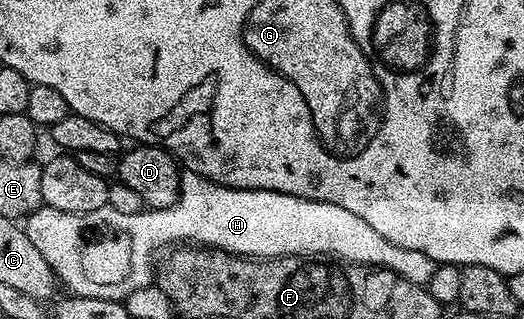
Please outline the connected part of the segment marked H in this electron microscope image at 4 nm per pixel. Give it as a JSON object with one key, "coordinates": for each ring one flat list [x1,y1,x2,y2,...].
{"coordinates":[[192,172,182,173,181,191,175,200,175,204,171,204,162,210,150,210,146,208,138,212,135,216,127,216,123,212,115,212,115,208,107,205,99,208,95,212,76,214,75,212,59,212,59,208,51,208,43,204,37,211,24,219,23,229,27,237,31,240,31,244,35,244,35,248,39,248,39,252,43,252,43,260,47,260,47,264,51,264,53,273,57,275,60,285,62,287,66,286,66,291,69,294,99,296,103,300,124,300,128,298,131,292,150,285,155,278,155,262,153,266,153,257,157,253,160,255,162,251,172,247,174,244,200,244,210,248,226,250,229,254,239,254,242,258,282,258,288,254,291,256,328,256,330,259,340,260,341,262,357,262,360,266,382,266,384,270,395,272,399,276,403,276,407,281,418,284,427,284,431,280,435,265,430,258,423,256,423,252,415,252,411,248,399,248,399,244,391,244,391,240,383,240,383,236,379,236,379,232,375,232,375,228,371,228,371,224,366,224,361,217,355,216,355,212,347,212,347,208,339,208,339,204,316,202,310,198,296,198,290,194,280,194,274,190,236,190,230,186,221,186,217,182,207,180,203,176]]}

